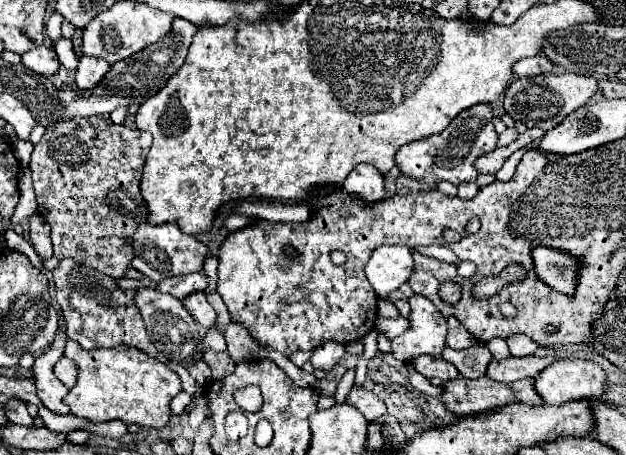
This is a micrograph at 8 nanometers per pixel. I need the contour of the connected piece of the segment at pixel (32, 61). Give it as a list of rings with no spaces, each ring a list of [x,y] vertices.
[[[40,45],[40,47],[22,55],[22,65],[40,73],[40,75],[44,75],[44,77],[50,77],[50,75],[58,73],[60,61],[58,61],[58,55],[52,47]]]

